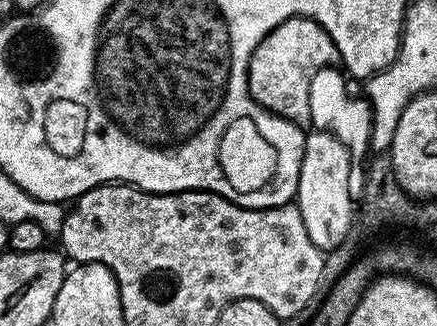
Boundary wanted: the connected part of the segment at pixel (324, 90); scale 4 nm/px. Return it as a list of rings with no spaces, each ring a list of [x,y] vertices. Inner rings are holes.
[[[335,66],[323,68],[313,76],[311,86],[309,88],[309,110],[311,126],[319,132],[326,132],[334,135],[335,138],[341,140],[344,147],[350,153],[351,166],[348,177],[349,196],[353,202],[360,201],[364,194],[364,178],[365,166],[363,163],[366,161],[370,153],[371,145],[371,132],[372,132],[372,110],[370,103],[364,97],[353,98],[346,86],[346,75]]]

